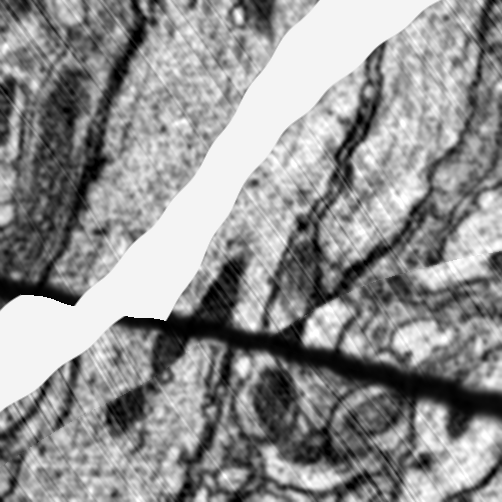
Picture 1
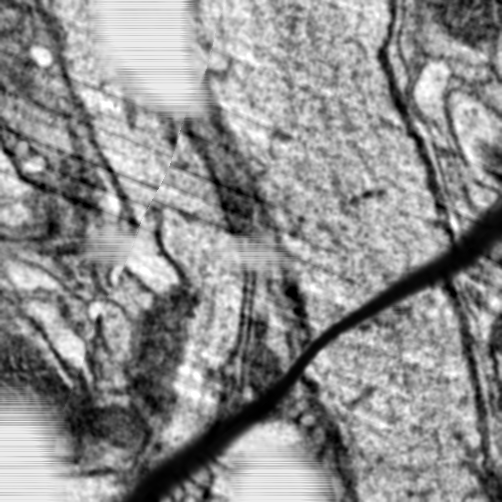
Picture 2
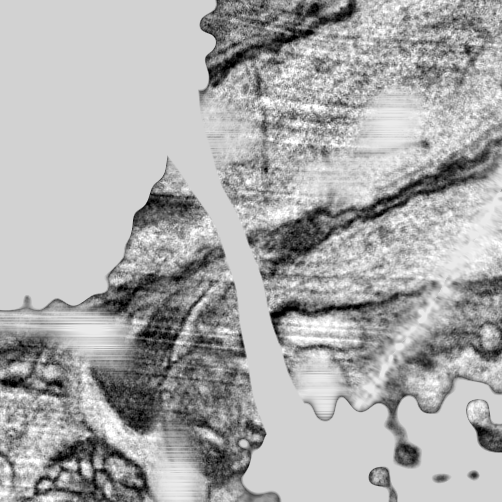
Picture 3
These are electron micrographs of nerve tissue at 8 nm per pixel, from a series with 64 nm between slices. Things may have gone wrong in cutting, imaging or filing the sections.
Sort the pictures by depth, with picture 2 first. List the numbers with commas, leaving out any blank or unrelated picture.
2, 3, 1

